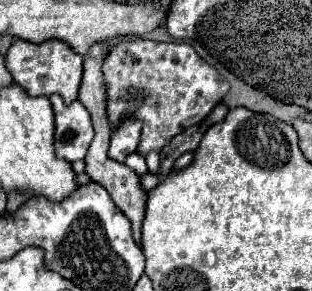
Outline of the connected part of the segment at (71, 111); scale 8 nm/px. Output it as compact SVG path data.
M51 95L49 99L55 113L55 155L69 163L85 159L95 135L89 113L81 101L65 105L61 95Z

